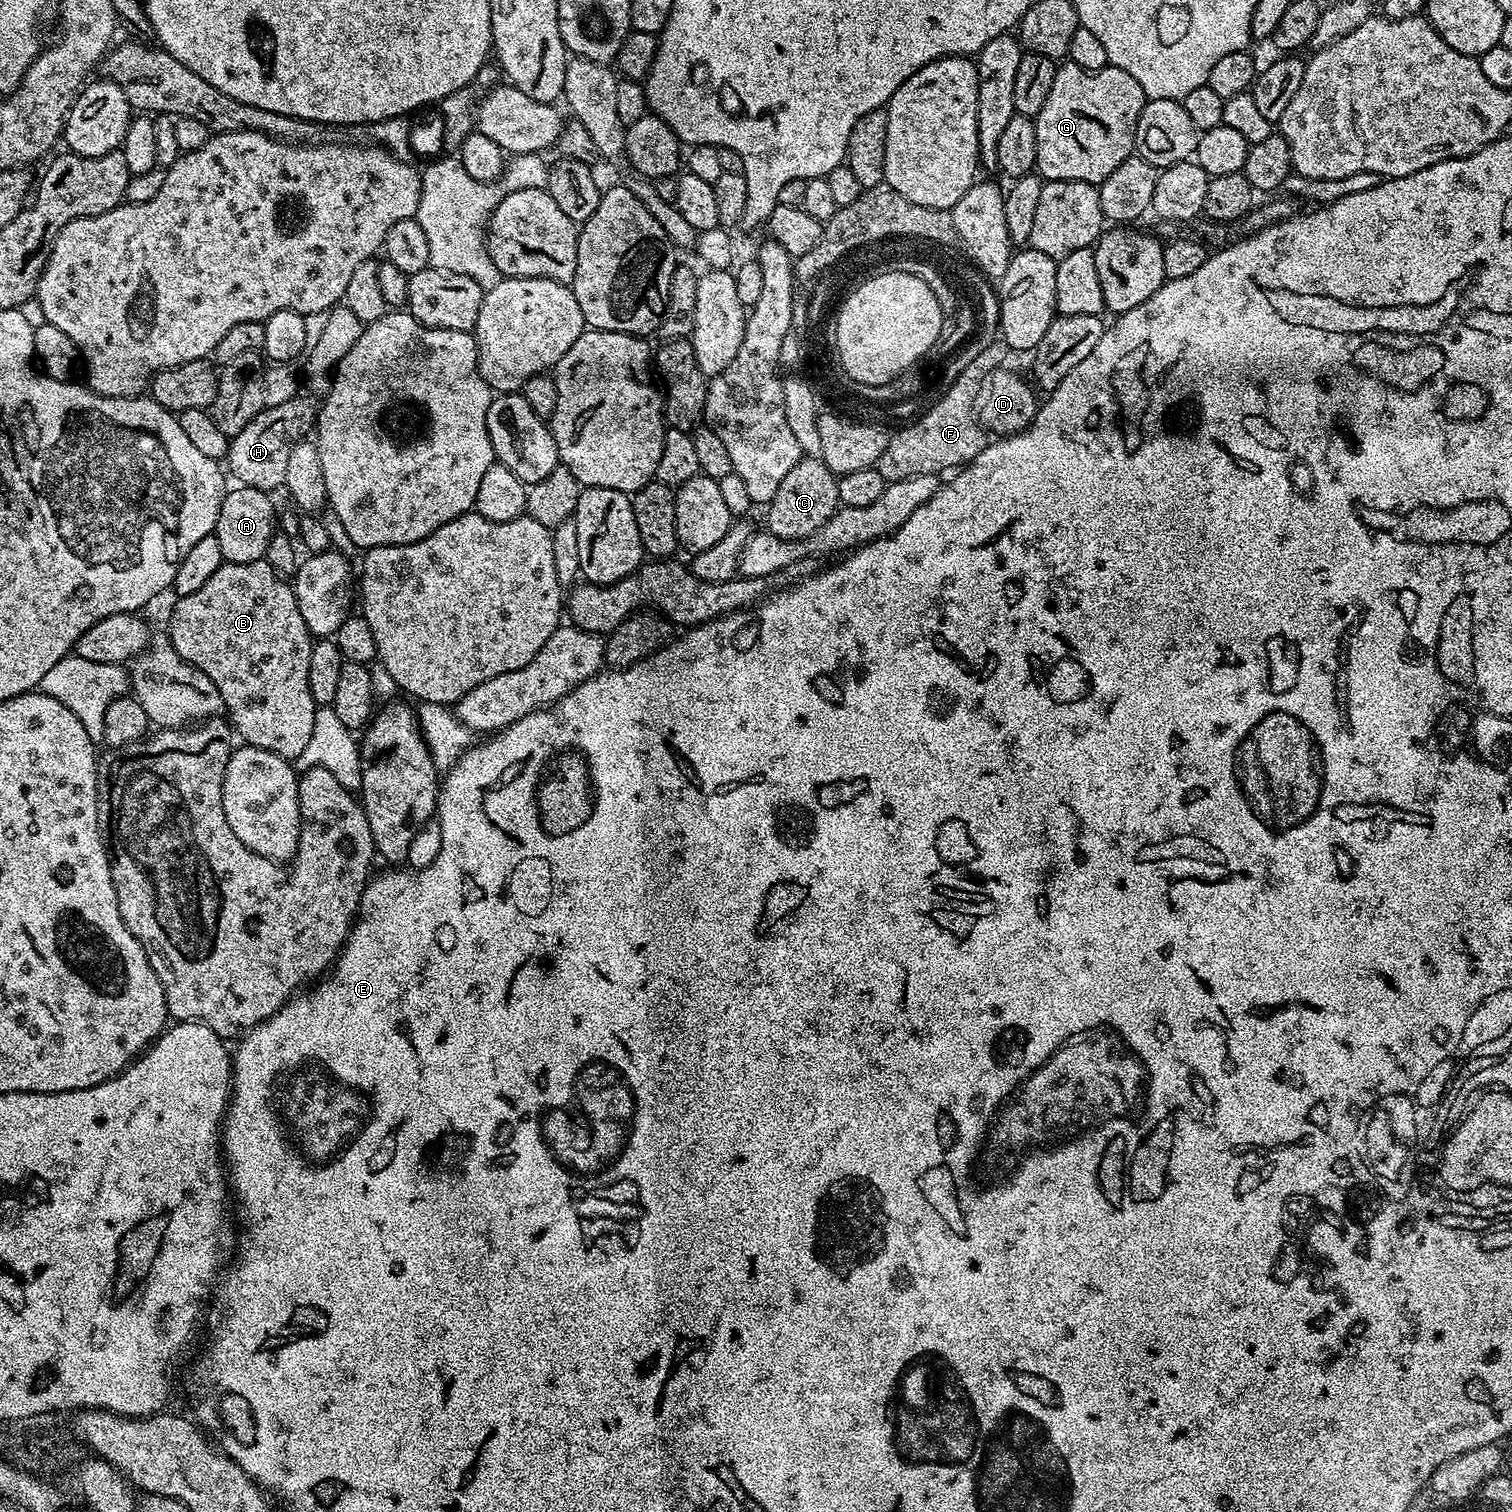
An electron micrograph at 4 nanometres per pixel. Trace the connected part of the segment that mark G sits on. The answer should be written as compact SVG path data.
M1064 62L1057 67L1054 74L1054 87L1046 97L1046 106L1034 119L1038 134L1038 158L1035 171L1045 181L1073 180L1098 186L1128 156L1133 155L1136 146L1136 127L1142 114L1146 97L1142 86L1134 82L1134 78L1126 70L1109 66L1097 72L1082 70L1082 66L1074 66Z

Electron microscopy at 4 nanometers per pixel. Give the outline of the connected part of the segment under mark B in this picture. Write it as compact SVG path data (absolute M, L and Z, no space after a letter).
M265 559L245 564L225 562L220 565L218 570L214 570L212 577L199 590L194 590L194 594L179 597L175 602L177 604L172 608L172 617L169 618L168 629L166 629L168 642L174 646L174 650L187 664L192 664L198 670L202 670L202 674L206 674L206 678L210 678L210 682L214 682L214 686L218 686L218 694L224 703L223 711L226 713L235 735L237 732L245 745L260 747L262 750L272 751L276 755L283 756L288 761L295 761L296 757L302 754L302 750L309 745L310 734L313 733L315 712L318 707L310 694L310 650L314 643L314 637L312 631L306 626L306 622L302 622L302 610L298 610L295 587L285 577L278 575L274 566L270 566Z

